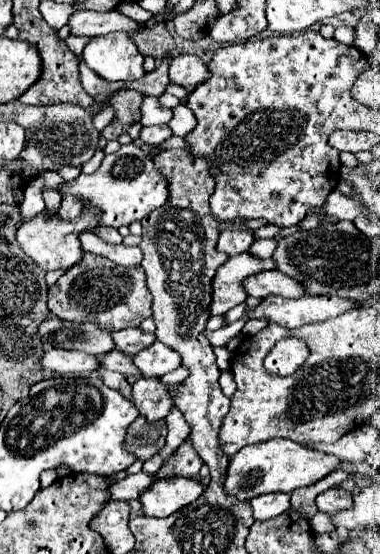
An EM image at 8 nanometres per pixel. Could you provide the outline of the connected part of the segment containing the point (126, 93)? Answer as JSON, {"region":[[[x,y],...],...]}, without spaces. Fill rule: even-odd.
{"region":[[[132,89],[114,91],[108,99],[108,105],[114,109],[114,121],[110,125],[122,125],[122,131],[128,129],[130,123],[140,121],[140,93]]]}

